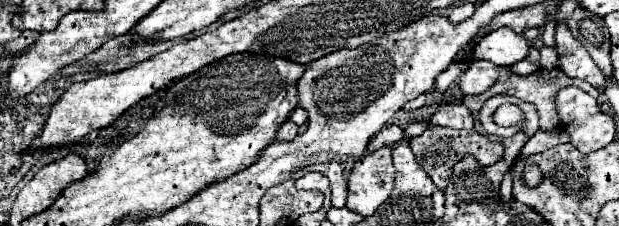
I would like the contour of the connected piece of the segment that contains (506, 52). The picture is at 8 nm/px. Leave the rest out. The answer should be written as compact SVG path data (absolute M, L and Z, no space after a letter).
M500 28L484 36L474 48L474 60L490 60L496 66L512 66L530 52L530 42L510 28Z

